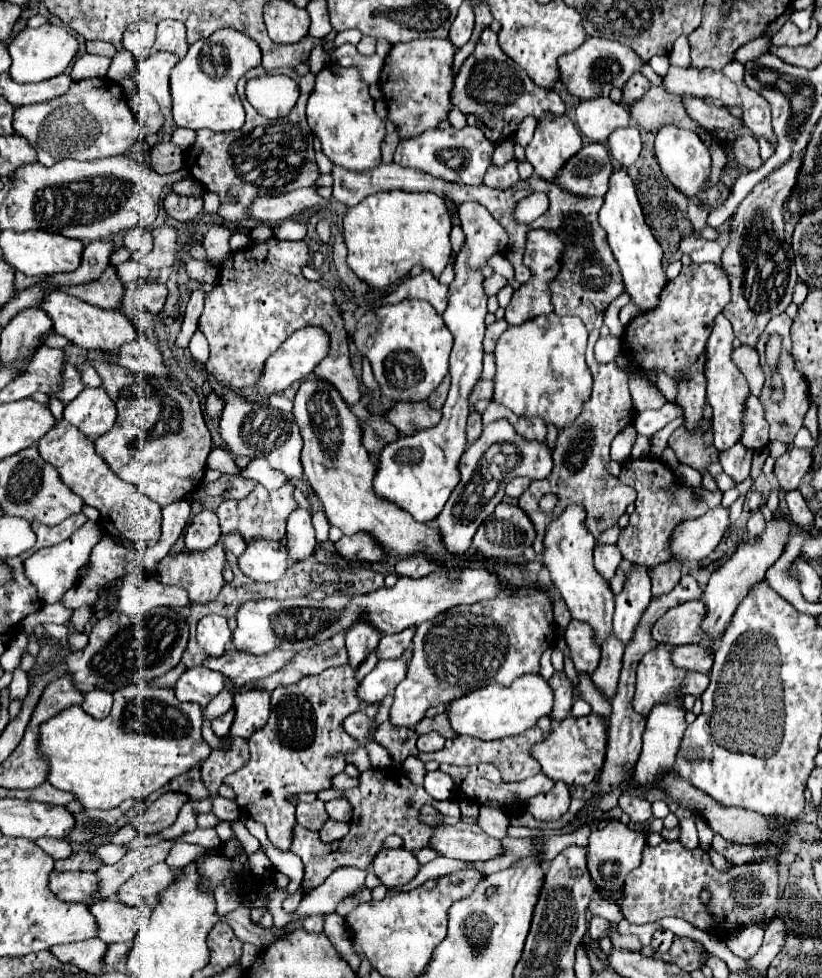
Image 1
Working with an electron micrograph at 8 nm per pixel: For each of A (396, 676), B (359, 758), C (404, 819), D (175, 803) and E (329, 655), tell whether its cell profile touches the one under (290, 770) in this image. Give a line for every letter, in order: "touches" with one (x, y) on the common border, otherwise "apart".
A: touches (356, 696)
B: touches (350, 754)
C: touches (290, 836)
D: apart
E: touches (308, 674)

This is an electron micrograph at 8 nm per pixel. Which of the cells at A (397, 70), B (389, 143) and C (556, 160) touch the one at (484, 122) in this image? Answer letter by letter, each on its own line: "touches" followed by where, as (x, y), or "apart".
A: touches (451, 91)
B: apart
C: touches (551, 112)

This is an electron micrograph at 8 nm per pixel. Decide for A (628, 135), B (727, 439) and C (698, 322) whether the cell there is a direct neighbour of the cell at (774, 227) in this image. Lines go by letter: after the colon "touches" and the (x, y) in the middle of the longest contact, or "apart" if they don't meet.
A: apart
B: touches (729, 322)
C: touches (730, 289)

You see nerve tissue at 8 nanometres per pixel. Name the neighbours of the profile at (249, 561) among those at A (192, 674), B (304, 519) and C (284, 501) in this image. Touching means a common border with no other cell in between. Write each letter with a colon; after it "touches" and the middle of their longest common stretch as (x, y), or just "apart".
A: apart
B: touches (288, 552)
C: touches (262, 538)

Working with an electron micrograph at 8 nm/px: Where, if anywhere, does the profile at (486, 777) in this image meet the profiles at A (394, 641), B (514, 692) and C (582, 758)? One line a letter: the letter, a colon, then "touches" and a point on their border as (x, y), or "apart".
A: apart
B: apart
C: touches (547, 776)

